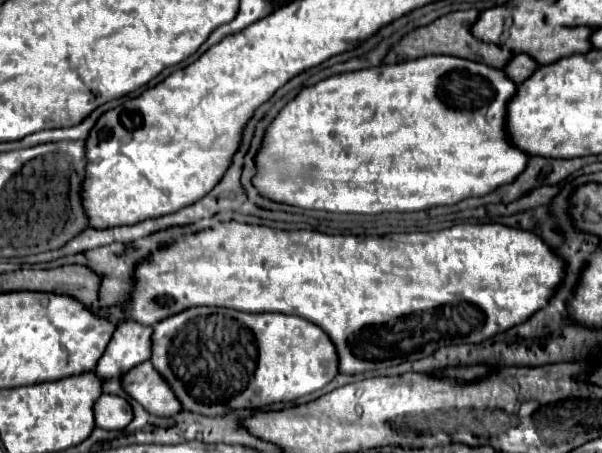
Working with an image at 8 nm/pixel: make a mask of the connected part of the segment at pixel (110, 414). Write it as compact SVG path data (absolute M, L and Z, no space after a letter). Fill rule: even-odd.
M103 394L95 402L93 414L95 414L95 426L103 430L123 430L133 420L129 402L121 396L109 396L109 394Z

